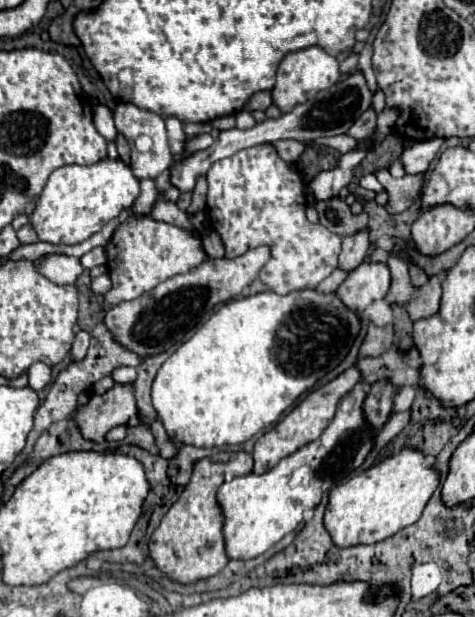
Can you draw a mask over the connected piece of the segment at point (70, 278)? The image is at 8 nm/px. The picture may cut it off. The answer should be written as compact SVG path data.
M52 254L36 260L36 266L42 276L52 280L54 284L74 284L76 278L82 274L82 264L74 256Z

